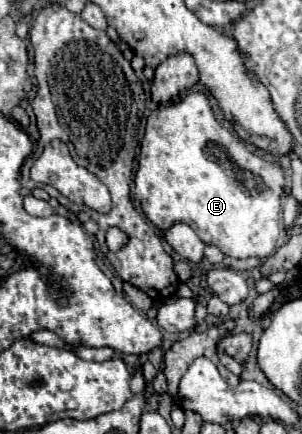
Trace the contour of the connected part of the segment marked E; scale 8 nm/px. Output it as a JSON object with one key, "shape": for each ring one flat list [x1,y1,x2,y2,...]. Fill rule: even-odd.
{"shape":[[187,93,179,101,159,105,159,109,147,117,135,171,135,197,141,201,145,217,161,231,177,223,187,223,203,243,217,247,227,257,265,259,275,253,277,247,283,181,285,173,279,165,251,153,243,139,215,119,205,93]]}

